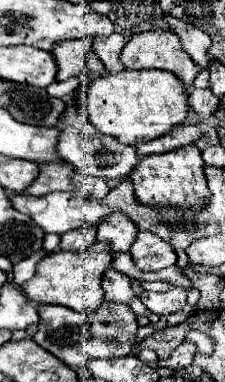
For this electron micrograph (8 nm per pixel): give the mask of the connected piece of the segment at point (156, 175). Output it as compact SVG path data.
M193 145L181 147L175 151L167 151L161 155L147 155L141 159L141 163L133 169L129 175L135 187L135 197L139 203L149 207L175 207L175 209L187 209L187 211L199 211L205 207L209 199L209 189L205 181L205 163L201 159L201 151Z

